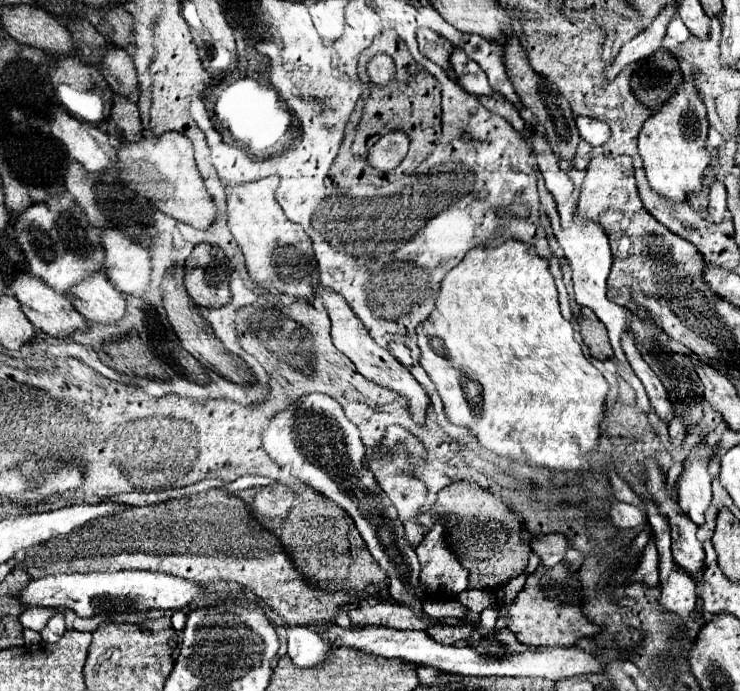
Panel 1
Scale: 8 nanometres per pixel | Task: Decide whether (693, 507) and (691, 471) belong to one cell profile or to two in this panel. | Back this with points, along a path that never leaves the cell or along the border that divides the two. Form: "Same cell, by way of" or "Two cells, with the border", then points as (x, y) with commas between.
Same cell, by way of (695, 489)

